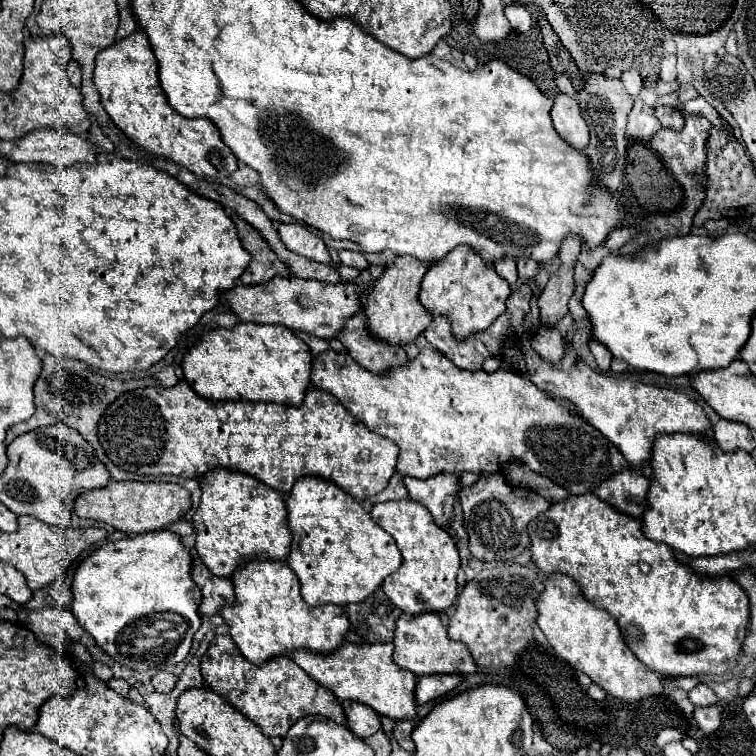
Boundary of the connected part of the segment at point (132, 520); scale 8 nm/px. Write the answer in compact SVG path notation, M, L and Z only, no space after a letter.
M111 481L107 487L83 491L75 499L75 515L95 519L95 521L103 521L103 523L107 523L107 525L111 525L111 527L115 527L127 535L139 535L139 533L165 529L169 523L179 521L189 509L191 509L191 493L181 485L164 482Z

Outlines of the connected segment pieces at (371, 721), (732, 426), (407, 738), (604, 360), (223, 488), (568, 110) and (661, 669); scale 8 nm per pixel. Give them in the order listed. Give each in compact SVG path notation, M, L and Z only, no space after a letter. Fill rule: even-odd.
M343 701L343 711L345 711L345 717L347 717L347 727L361 739L365 737L371 737L375 731L381 729L381 721L379 721L379 715L363 705L363 703L357 703L357 701Z
M721 419L717 425L713 425L713 439L725 451L743 449L743 451L751 453L755 447L755 441L753 441L749 427L735 423L735 421L727 421L727 419Z
M397 721L395 729L393 729L393 739L409 753L413 753L415 745L411 741L411 731L413 731L413 723L411 721Z
M593 337L589 339L589 349L591 349L591 353L595 355L597 365L599 365L603 371L607 371L607 369L611 367L611 353L609 353L609 349L605 349L605 347L601 345L601 341L593 341Z
M213 469L201 479L201 505L193 515L197 531L197 555L219 577L229 577L249 559L285 561L291 549L291 531L287 527L283 495L265 483L231 469Z
M557 95L555 105L551 109L551 119L559 137L569 143L571 147L583 151L589 143L589 127L581 117L581 109L577 101L567 95Z
M595 493L571 495L567 501L553 503L549 511L537 515L529 523L527 531L531 537L531 553L537 567L545 575L563 573L573 577L581 585L585 597L593 601L593 605L607 609L617 619L625 643L651 671L673 677L693 677L701 673L723 675L737 665L751 617L749 597L739 583L729 581L729 577L697 577L693 569L677 561L673 549L647 539L641 533L641 523L637 519L613 509ZM685 639L695 641L697 649L681 649L681 643Z

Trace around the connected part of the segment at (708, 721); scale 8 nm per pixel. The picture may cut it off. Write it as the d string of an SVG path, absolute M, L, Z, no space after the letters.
M711 705L711 707L697 707L695 709L695 721L703 733L715 733L721 725L721 707Z

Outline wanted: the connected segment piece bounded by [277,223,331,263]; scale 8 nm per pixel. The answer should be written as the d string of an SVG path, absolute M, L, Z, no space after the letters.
M281 223L279 225L279 237L281 241L297 255L309 257L313 261L325 261L331 263L331 257L325 249L323 239L319 239L317 235L313 235L307 227L299 225L299 223Z

